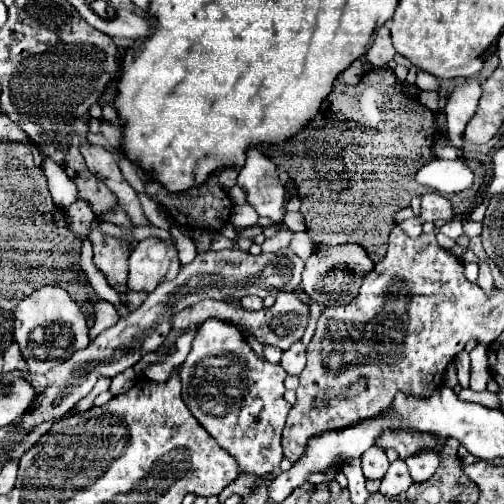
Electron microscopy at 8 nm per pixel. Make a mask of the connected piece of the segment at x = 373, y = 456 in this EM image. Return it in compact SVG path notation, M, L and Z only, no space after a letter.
M377 446L369 448L361 456L361 462L363 462L363 474L367 480L381 480L389 468L389 460L387 460L385 452Z

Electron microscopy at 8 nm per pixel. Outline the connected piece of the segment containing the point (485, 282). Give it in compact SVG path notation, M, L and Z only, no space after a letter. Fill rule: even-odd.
M483 260L479 262L479 278L477 278L477 284L479 284L483 290L489 290L489 292L491 292L491 288L495 288L495 286L493 286L491 272L489 272L489 266L487 266Z

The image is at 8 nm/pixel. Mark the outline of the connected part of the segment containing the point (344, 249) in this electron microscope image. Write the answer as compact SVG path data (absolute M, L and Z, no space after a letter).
M341 244L335 248L327 248L321 252L313 252L305 262L301 290L311 298L311 302L331 308L335 304L351 304L351 300L359 294L361 278L371 272L373 262L367 252L357 244Z

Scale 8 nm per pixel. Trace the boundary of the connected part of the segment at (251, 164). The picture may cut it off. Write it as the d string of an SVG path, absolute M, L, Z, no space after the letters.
M249 148L247 150L247 162L245 166L239 170L239 178L237 178L237 186L241 186L247 194L247 202L253 206L253 210L259 214L259 216L267 216L271 218L273 222L283 222L287 224L287 228L291 232L301 232L305 230L305 224L303 224L303 218L299 212L287 212L285 210L285 188L283 188L283 182L279 180L277 176L277 168L275 164L265 158L257 148Z

